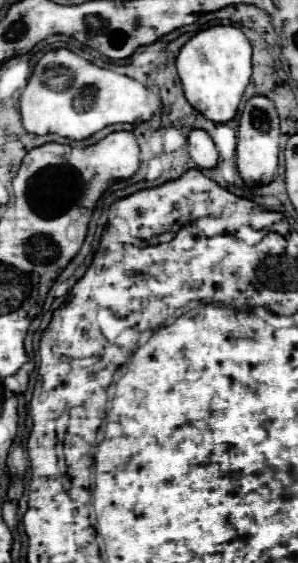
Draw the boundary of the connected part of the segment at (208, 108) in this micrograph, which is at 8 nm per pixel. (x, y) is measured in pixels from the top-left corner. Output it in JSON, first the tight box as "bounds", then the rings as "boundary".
{"bounds":[177,25,251,123],"boundary":[[[217,25],[191,37],[177,55],[177,73],[181,77],[187,101],[209,121],[229,123],[251,81],[251,43],[239,27]]]}

